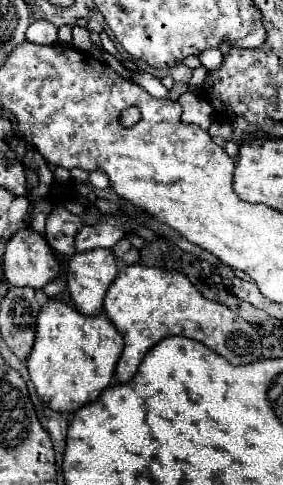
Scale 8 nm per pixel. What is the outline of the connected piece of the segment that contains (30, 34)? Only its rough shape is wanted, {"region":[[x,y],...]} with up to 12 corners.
{"region":[[33,21],[27,39],[39,45],[57,43],[57,27],[49,21]]}

